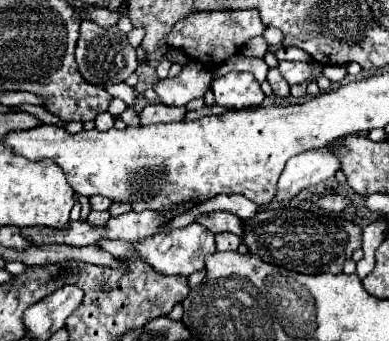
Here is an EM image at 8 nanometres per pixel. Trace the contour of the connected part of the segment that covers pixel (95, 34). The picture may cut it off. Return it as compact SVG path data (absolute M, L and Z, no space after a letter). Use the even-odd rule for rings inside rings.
M89 19L81 21L75 59L77 59L79 73L83 75L83 79L91 85L101 85L101 87L123 83L137 69L137 55L135 55L135 49L131 47L131 43L127 41L127 35L123 31L119 31L117 27L103 29Z

